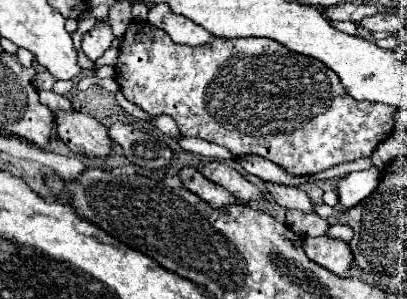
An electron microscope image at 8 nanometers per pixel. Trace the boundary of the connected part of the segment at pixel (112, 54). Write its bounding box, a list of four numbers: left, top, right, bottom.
[95,47,119,68]

